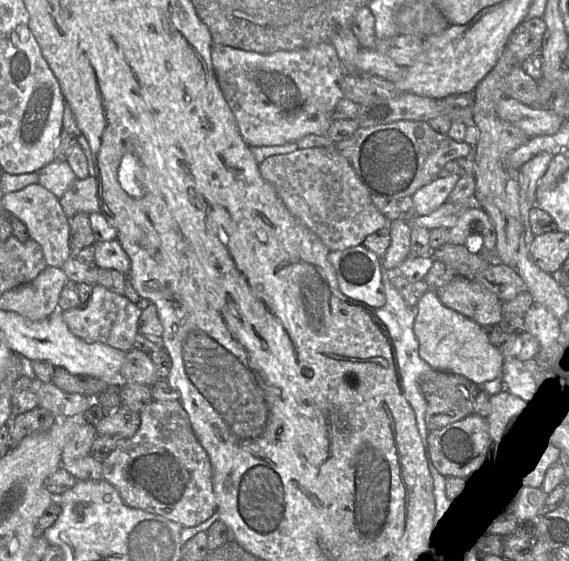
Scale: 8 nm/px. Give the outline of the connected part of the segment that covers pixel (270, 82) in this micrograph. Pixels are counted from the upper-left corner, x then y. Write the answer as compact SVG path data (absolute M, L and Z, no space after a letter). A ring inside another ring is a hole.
M331 43L269 54L213 44L211 60L222 93L250 147L296 142L309 134L326 135L332 113L344 98L341 82L345 70Z

